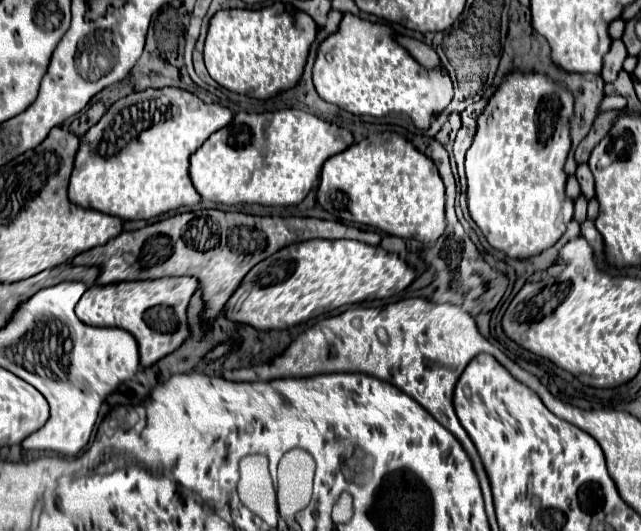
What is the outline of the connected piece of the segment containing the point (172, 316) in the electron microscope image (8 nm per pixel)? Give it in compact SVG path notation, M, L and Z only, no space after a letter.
M162 277L162 279L152 279L152 281L120 281L120 283L110 283L110 285L92 285L86 289L82 299L76 305L76 315L86 323L94 327L120 327L126 329L128 333L134 335L140 347L140 365L150 367L162 357L170 355L174 349L178 349L190 335L188 323L186 323L186 307L192 297L192 293L198 287L196 277Z

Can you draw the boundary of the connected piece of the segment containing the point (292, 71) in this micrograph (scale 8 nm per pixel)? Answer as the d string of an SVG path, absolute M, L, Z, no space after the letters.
M274 3L258 11L250 11L250 9L218 11L210 21L210 29L204 45L204 61L210 77L218 85L256 99L268 99L278 91L292 89L300 81L308 59L308 49L310 49L310 15L302 11L292 15L286 11L284 3Z

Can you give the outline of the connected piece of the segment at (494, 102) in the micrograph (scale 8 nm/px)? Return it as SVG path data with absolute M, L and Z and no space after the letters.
M510 73L486 105L478 119L474 143L466 153L468 211L486 241L512 259L530 259L552 247L566 231L574 215L574 203L566 197L564 163L570 151L570 119L574 97L564 87L552 83L542 73Z

